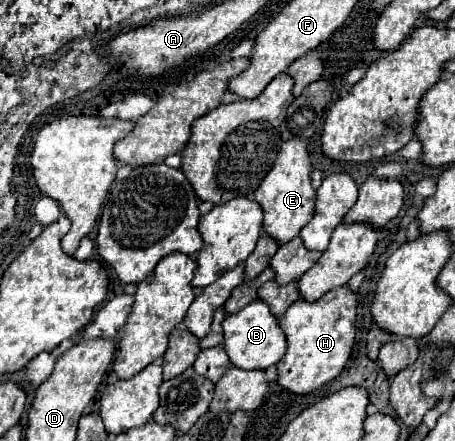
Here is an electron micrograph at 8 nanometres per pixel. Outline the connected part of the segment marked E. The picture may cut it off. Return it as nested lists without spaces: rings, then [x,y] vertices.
[[[290,139],[282,143],[278,159],[274,161],[274,167],[270,169],[270,173],[264,177],[264,181],[254,193],[254,201],[258,201],[258,205],[264,211],[262,229],[278,245],[284,245],[290,239],[294,239],[300,233],[300,229],[312,219],[316,191],[310,185],[310,169],[312,167],[310,167],[306,143],[302,139]]]

